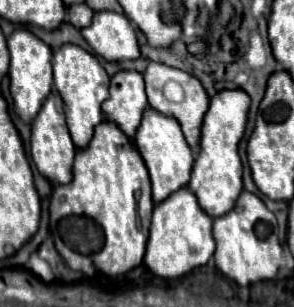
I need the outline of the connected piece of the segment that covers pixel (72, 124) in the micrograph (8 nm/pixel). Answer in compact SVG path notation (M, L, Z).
M63 44L59 50L53 52L53 78L55 88L63 98L65 104L65 118L77 148L85 148L93 138L93 128L103 120L101 104L109 98L109 74L101 66L101 62L75 44Z

